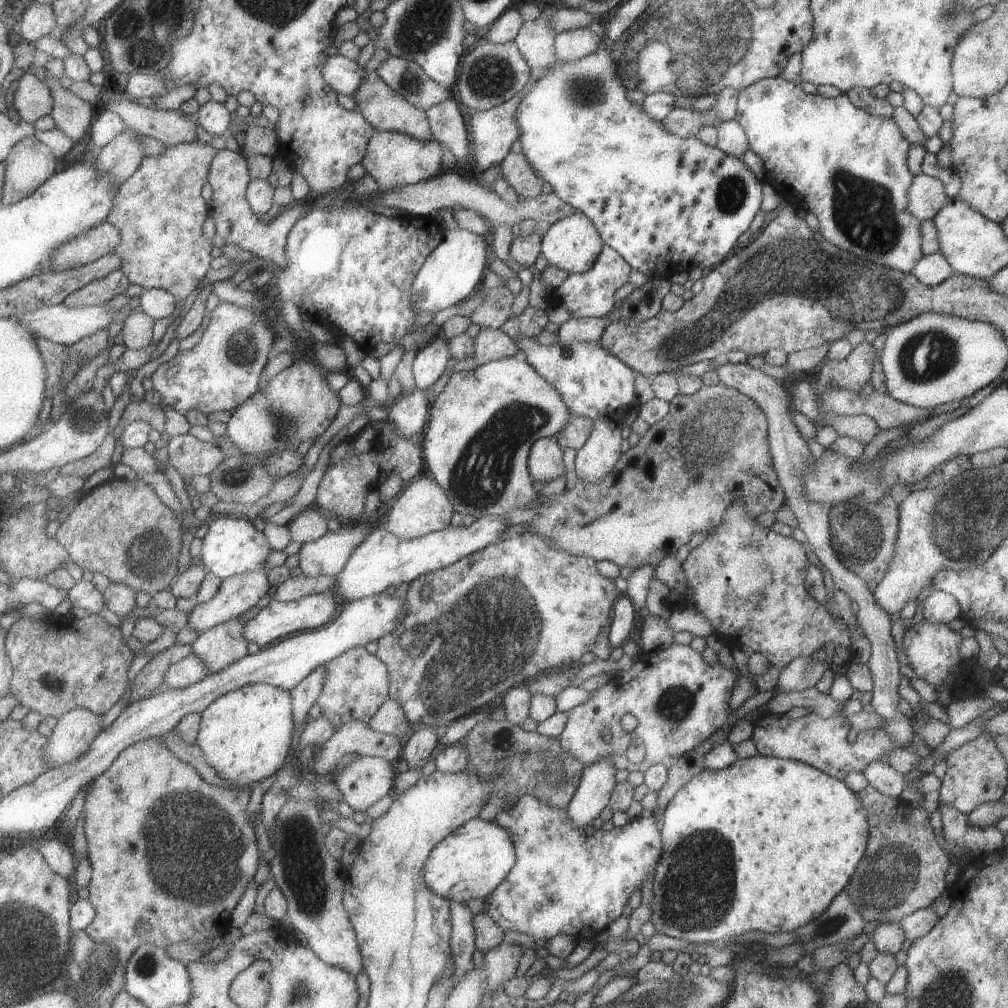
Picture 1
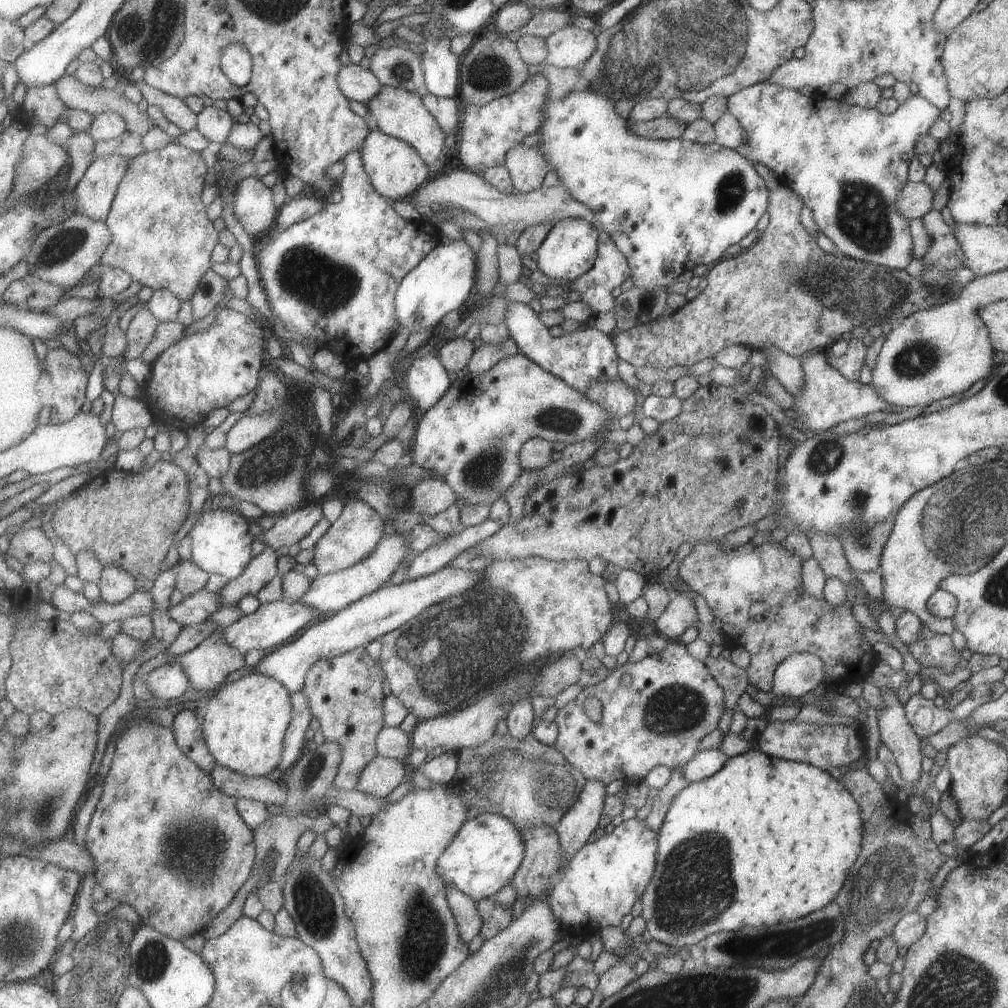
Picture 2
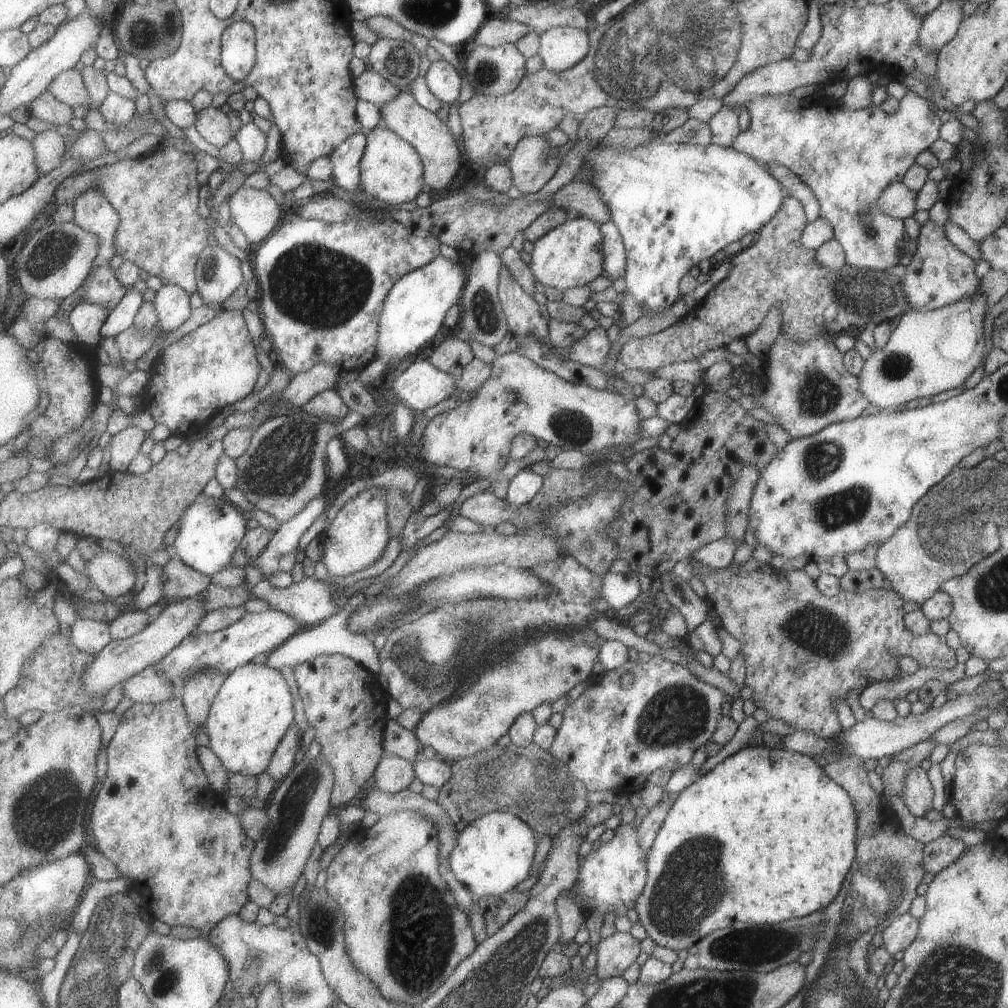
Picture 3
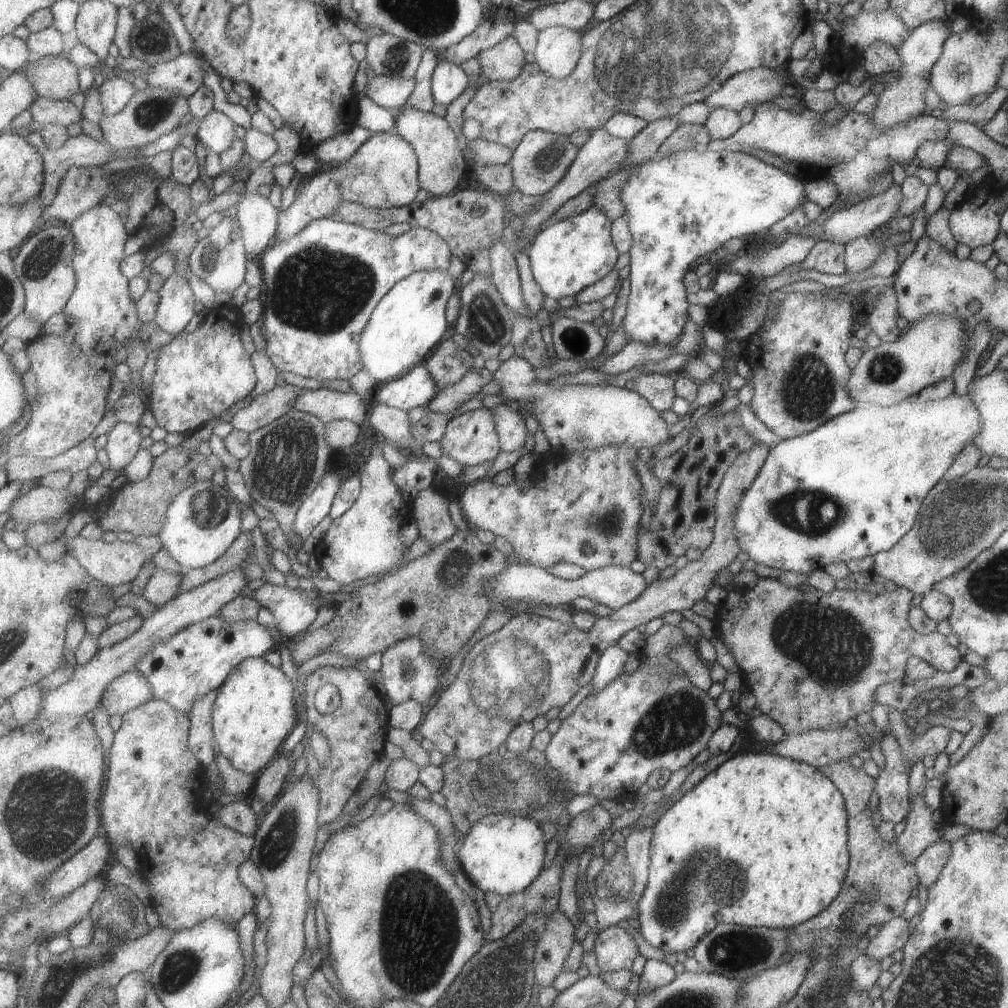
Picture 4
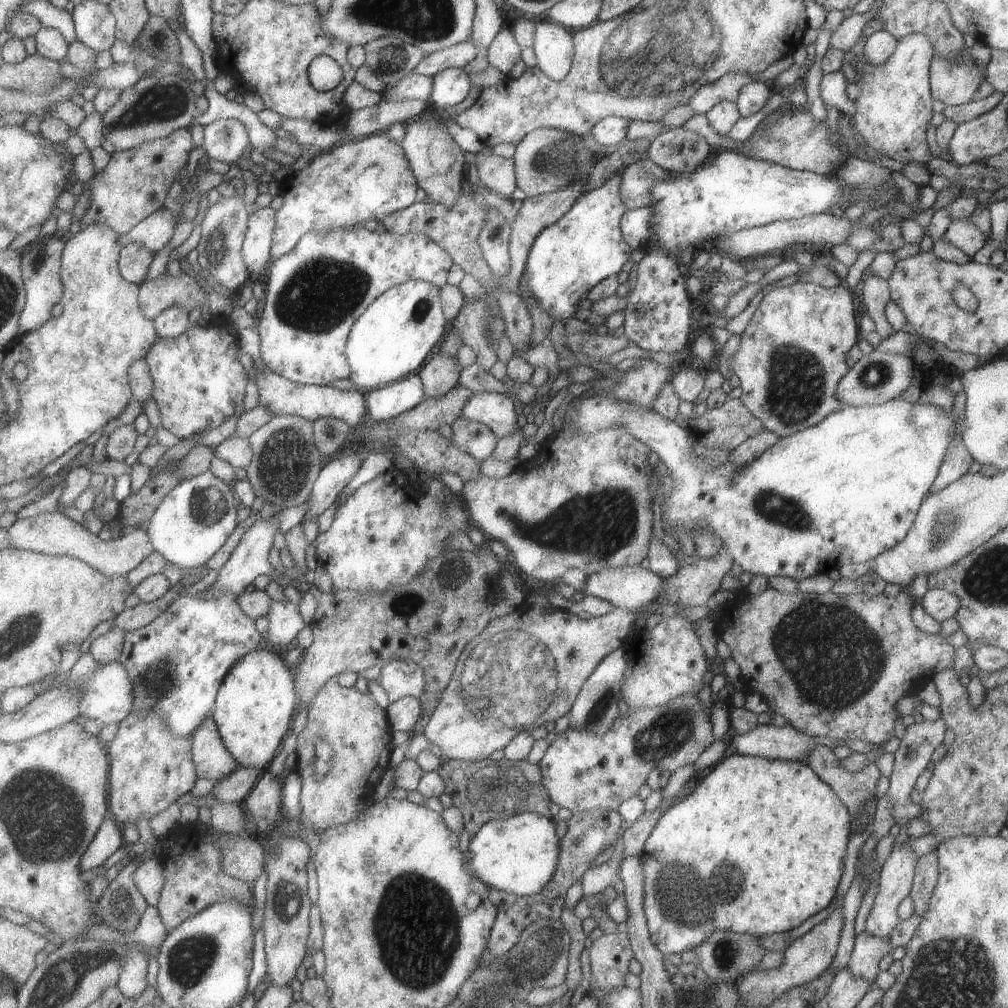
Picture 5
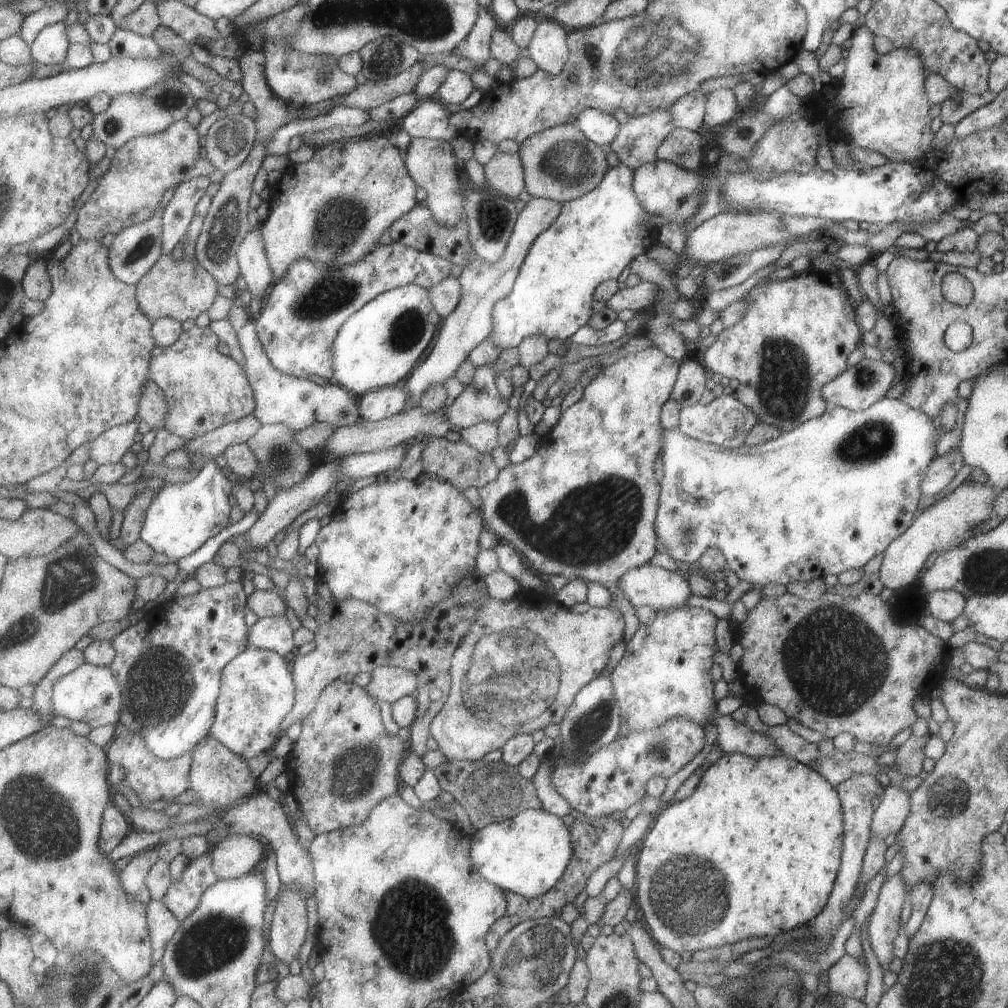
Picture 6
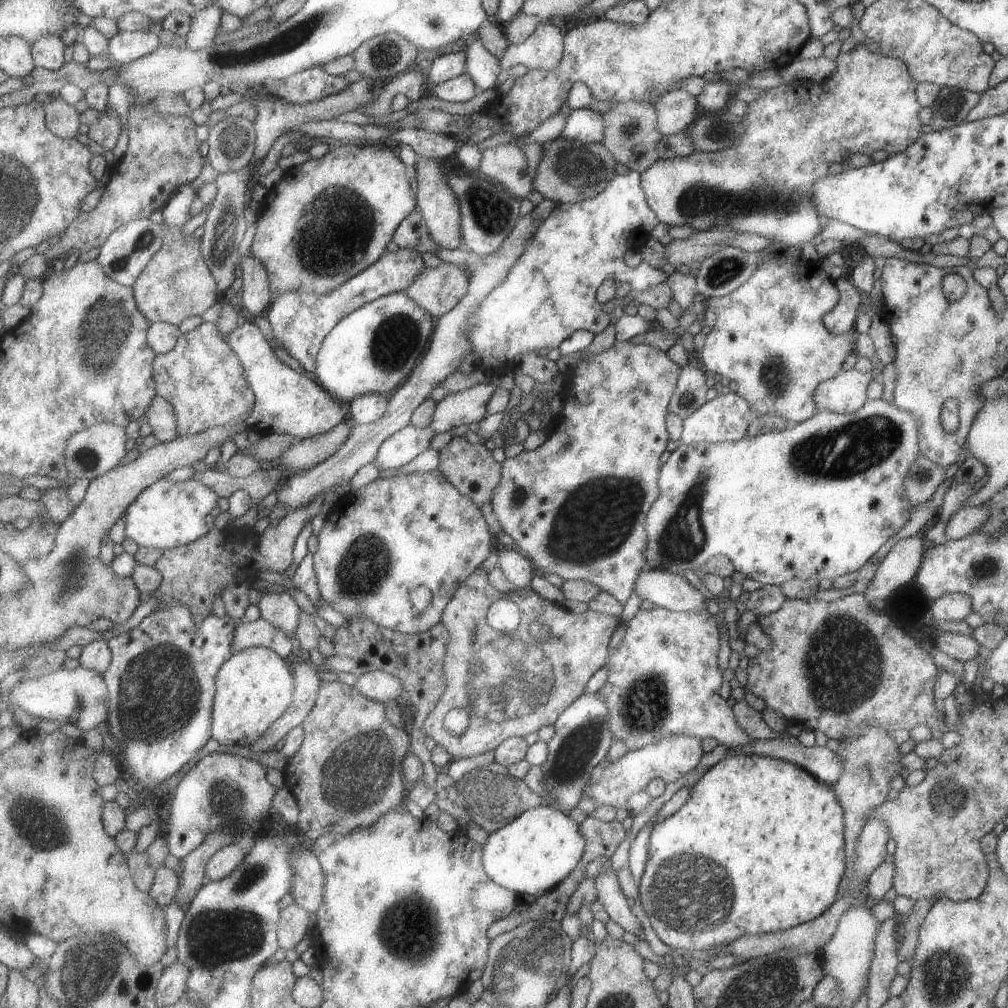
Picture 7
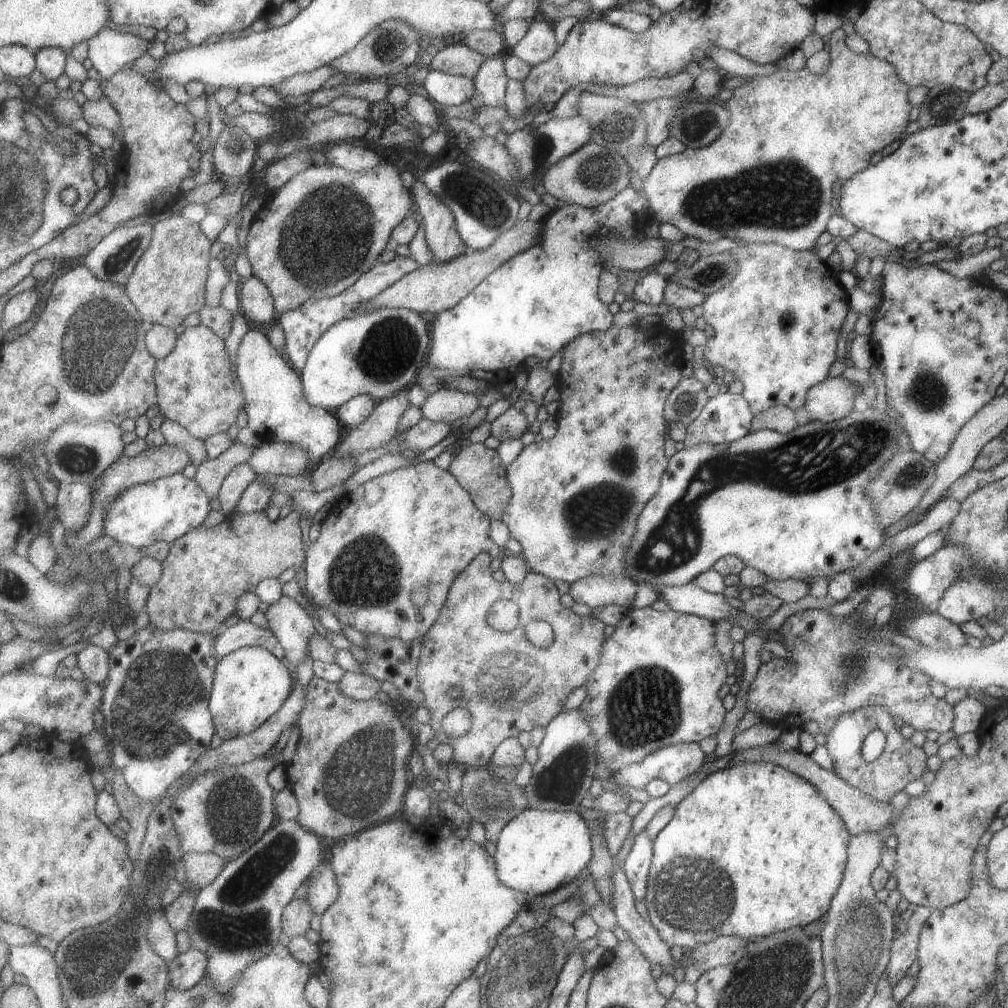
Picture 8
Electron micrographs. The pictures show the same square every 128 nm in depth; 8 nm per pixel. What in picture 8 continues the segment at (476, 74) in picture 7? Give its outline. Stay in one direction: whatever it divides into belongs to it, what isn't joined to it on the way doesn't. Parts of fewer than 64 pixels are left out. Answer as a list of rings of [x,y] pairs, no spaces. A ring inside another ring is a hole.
[[[496,55],[488,57],[481,66],[475,80],[477,82],[477,90],[483,96],[484,104],[490,106],[506,106],[510,78],[508,78],[508,72],[506,72],[506,58],[504,56]]]

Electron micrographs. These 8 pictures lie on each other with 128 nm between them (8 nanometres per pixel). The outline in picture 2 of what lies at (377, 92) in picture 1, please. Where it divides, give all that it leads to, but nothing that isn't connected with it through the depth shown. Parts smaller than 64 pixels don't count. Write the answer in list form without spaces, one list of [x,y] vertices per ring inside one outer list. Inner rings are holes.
[[[384,85],[382,92],[376,94],[367,104],[379,123],[379,129],[412,144],[430,166],[433,177],[444,174],[443,168],[446,166],[448,152],[450,152],[446,146],[448,134],[442,128],[442,124],[434,117],[434,114],[426,107],[425,98],[420,92],[410,92],[410,90]]]

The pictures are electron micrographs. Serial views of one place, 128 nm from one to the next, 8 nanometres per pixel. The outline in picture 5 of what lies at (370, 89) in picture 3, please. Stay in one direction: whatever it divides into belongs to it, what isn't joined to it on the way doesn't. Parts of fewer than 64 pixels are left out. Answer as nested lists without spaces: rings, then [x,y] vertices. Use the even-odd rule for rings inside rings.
[[[412,73],[408,77],[404,77],[384,94],[382,91],[382,100],[386,101],[405,101],[412,99],[428,99],[430,100],[435,87],[435,77]]]

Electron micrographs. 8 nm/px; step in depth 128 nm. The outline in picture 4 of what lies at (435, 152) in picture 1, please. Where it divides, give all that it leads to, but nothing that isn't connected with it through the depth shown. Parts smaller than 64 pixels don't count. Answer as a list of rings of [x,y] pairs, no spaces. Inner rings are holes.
[[[377,132],[362,148],[341,167],[324,166],[310,180],[306,180],[297,191],[295,202],[281,212],[279,218],[279,241],[288,240],[302,232],[312,221],[334,218],[337,208],[344,201],[352,201],[371,206],[372,208],[389,209],[412,204],[421,188],[421,160],[417,148],[404,136],[389,132]]]

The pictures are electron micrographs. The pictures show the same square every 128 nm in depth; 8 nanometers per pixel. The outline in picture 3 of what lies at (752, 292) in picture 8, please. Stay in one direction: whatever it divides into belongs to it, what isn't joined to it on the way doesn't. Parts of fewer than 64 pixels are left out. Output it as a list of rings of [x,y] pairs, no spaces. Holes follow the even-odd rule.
[[[780,332],[776,344],[772,344],[768,354],[764,354],[764,358],[759,361],[766,376],[766,386],[761,397],[762,408],[792,439],[811,436],[833,423],[852,421],[861,416],[870,405],[870,402],[864,398],[864,394],[860,392],[858,377],[850,374],[844,366],[843,354],[836,347],[836,339],[836,334],[822,334],[808,342],[796,342],[796,340],[790,340],[784,332]]]

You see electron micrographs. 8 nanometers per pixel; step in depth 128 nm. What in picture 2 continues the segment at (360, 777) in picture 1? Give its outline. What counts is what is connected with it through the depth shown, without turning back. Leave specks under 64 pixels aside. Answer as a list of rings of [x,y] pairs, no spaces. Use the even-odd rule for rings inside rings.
[[[380,755],[362,772],[359,790],[364,790],[378,799],[388,799],[408,779],[408,766],[404,766],[402,760]]]

